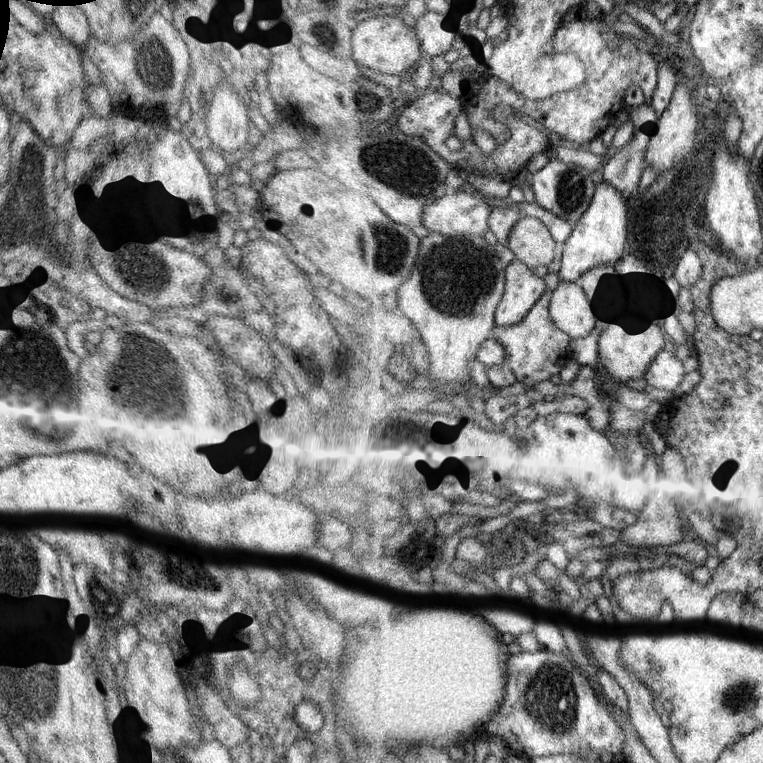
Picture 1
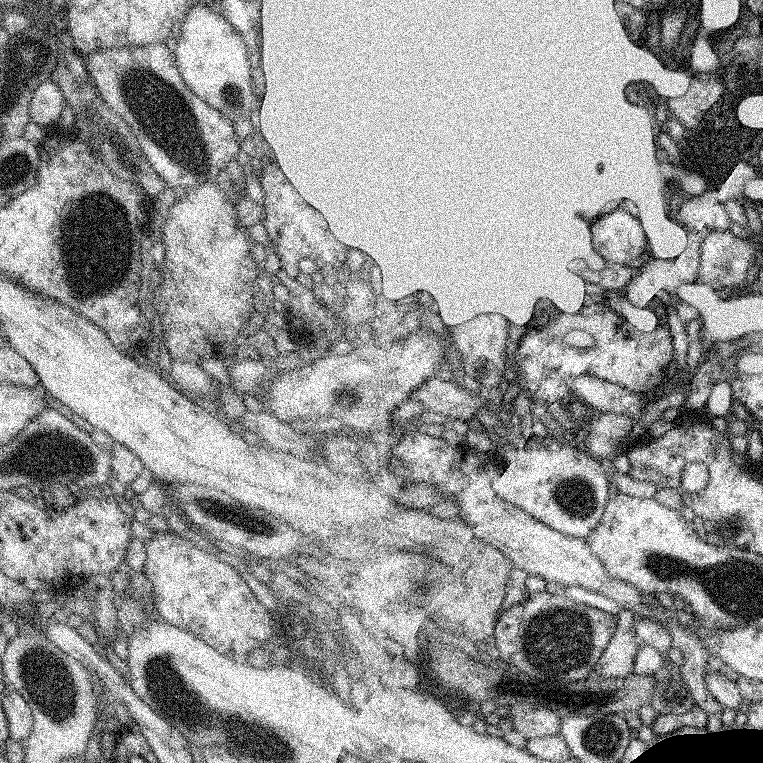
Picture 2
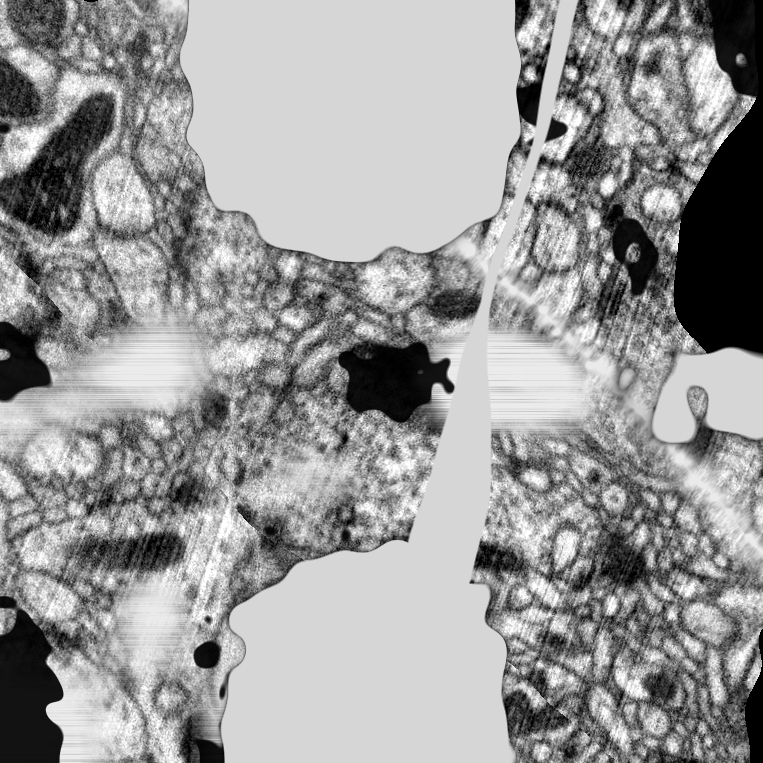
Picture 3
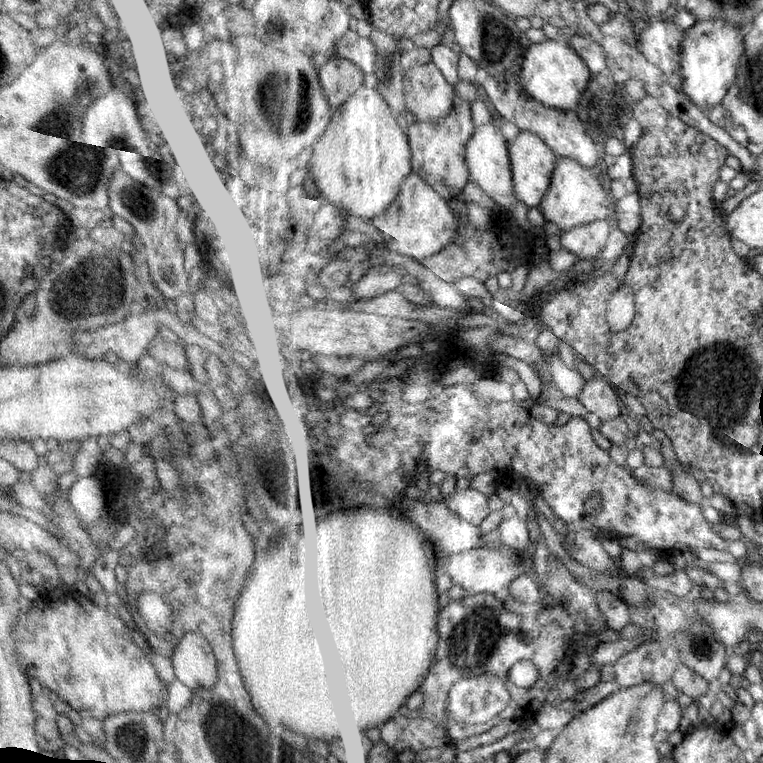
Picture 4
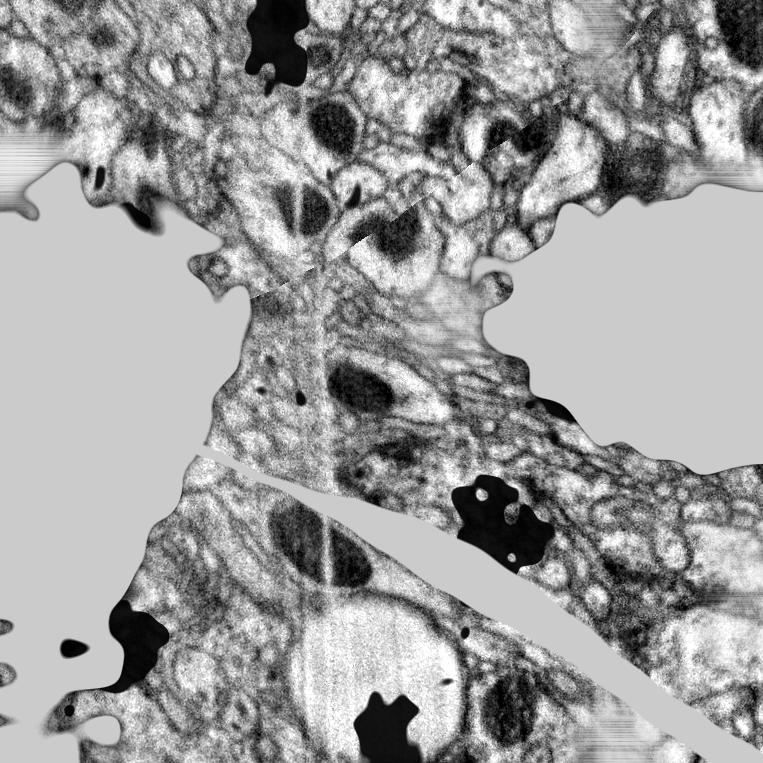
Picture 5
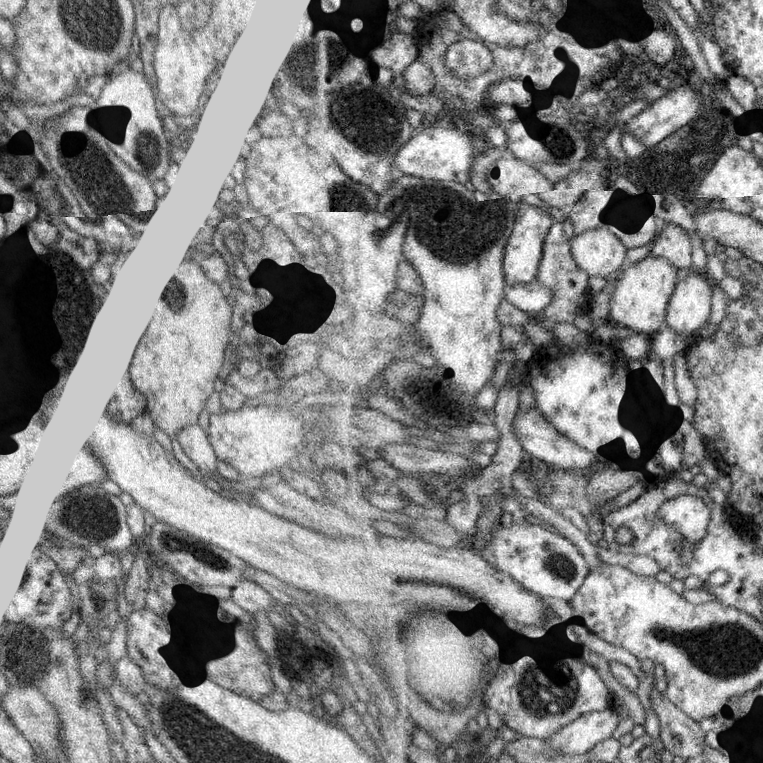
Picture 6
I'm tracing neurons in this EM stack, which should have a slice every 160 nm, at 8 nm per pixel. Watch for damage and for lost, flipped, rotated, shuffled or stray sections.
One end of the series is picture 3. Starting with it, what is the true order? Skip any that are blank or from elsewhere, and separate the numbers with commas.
3, 4, 5, 1, 6, 2

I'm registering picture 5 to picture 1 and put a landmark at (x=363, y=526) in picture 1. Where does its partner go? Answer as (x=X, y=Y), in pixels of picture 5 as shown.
(x=311, y=451)

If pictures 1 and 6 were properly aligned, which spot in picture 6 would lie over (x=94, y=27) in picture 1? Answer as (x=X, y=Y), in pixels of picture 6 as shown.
(x=30, y=4)

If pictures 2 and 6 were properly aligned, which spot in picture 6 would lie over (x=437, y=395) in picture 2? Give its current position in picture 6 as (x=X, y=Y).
(x=411, y=436)

